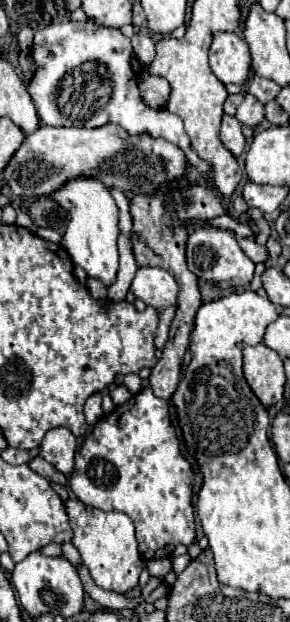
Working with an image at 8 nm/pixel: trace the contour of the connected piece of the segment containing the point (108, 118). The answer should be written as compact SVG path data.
M69 20L69 22L63 22L63 24L49 24L47 28L35 32L31 56L37 64L37 72L35 72L33 80L29 82L29 94L31 94L31 98L37 106L37 112L43 120L43 124L47 124L47 126L67 126L67 128L69 126L99 128L103 124L119 124L127 134L133 134L133 136L147 134L147 136L163 138L163 140L175 144L177 148L181 148L187 162L201 174L201 178L211 182L211 164L207 160L203 160L191 148L191 140L185 134L183 120L179 120L179 116L167 112L165 108L155 110L155 108L149 108L141 102L139 88L137 88L137 76L131 70L131 56L133 56L131 40L127 36L123 36L119 28L97 26L91 20L87 20L87 22L71 22Z

